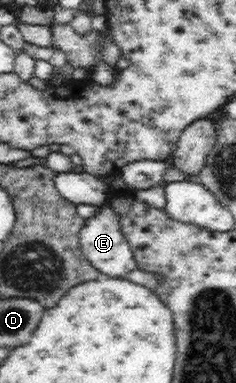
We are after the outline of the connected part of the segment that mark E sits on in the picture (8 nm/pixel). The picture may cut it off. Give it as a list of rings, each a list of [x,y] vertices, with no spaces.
[[[107,201],[101,206],[100,214],[85,220],[86,226],[79,231],[79,244],[84,257],[90,261],[94,268],[98,269],[104,276],[112,278],[124,278],[131,270],[136,269],[136,261],[129,243],[125,240],[124,232],[121,230],[120,219],[112,208],[112,203]]]

